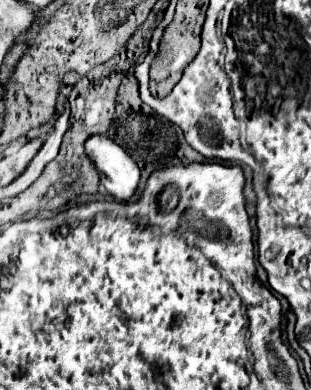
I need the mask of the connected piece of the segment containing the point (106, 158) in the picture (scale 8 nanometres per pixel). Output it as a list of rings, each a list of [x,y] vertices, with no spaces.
[[[96,134],[86,142],[86,154],[96,162],[96,168],[102,172],[102,184],[110,196],[120,202],[128,202],[140,182],[138,164],[118,146],[112,138]]]

